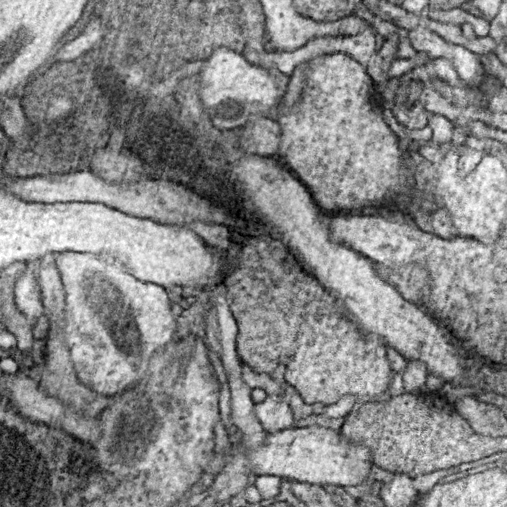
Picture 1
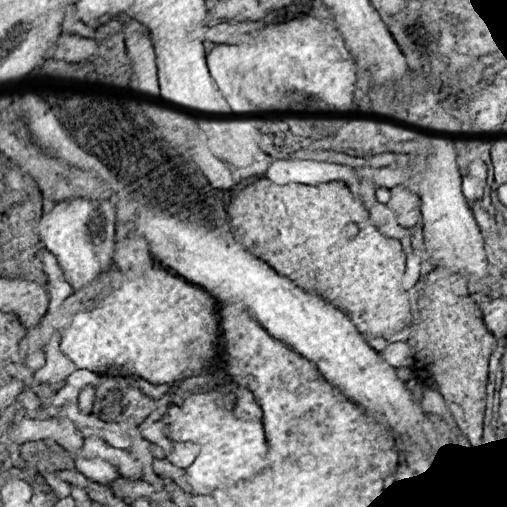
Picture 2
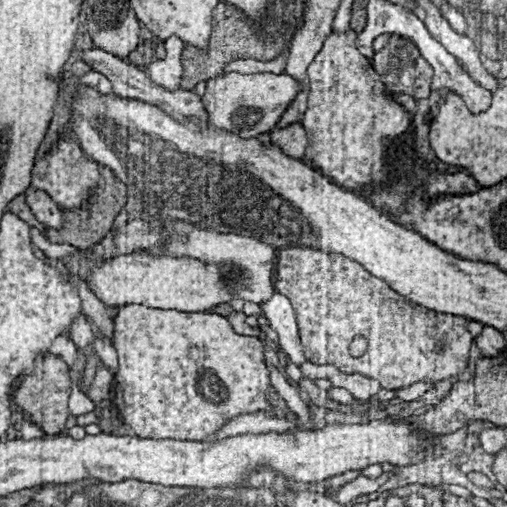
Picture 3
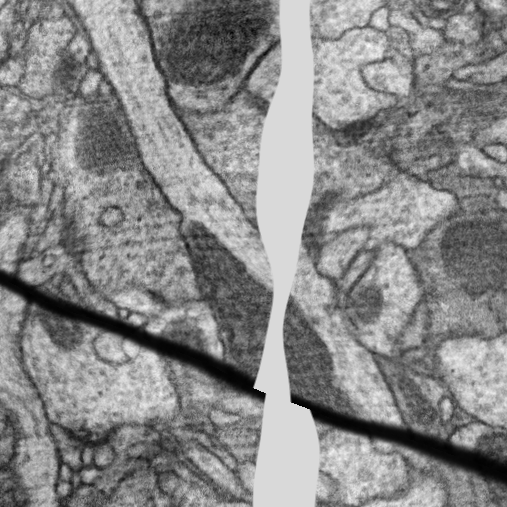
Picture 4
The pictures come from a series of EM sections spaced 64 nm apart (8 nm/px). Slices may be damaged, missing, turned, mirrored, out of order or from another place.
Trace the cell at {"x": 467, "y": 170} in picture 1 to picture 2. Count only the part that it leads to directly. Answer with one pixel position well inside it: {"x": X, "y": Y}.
{"x": 184, "y": 454}

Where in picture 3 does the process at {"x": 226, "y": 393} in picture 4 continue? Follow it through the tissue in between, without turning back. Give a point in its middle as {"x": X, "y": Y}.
{"x": 255, "y": 256}

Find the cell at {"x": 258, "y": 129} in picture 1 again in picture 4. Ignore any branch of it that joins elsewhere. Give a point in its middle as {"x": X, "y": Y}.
{"x": 336, "y": 255}

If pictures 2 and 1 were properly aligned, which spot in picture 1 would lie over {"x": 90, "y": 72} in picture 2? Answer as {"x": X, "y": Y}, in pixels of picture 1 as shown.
{"x": 45, "y": 139}

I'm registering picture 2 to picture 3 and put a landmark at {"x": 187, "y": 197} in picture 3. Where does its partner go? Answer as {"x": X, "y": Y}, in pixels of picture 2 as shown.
{"x": 139, "y": 136}

